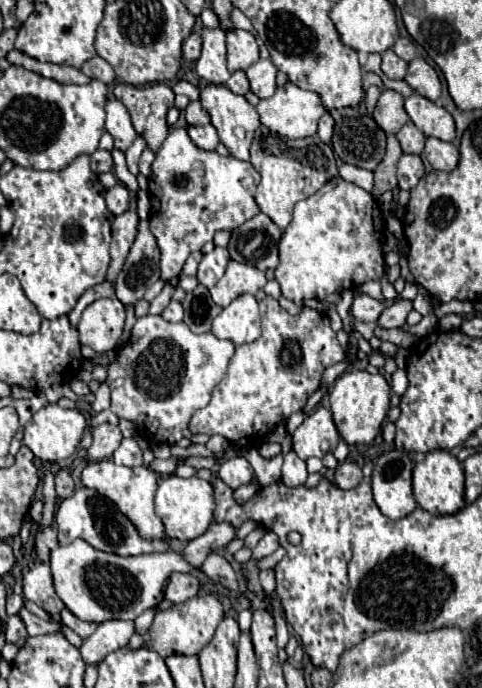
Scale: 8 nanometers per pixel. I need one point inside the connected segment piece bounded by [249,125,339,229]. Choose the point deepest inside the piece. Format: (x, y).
(291, 169)

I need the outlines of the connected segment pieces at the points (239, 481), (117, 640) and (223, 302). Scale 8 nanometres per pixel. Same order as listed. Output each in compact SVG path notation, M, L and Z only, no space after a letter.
M231 457L231 459L221 463L217 475L229 487L239 487L239 485L245 485L245 483L251 481L253 467L251 467L251 463L245 457Z
M107 621L97 627L97 631L83 641L81 655L87 665L99 665L111 651L127 645L135 633L133 621Z
M229 261L225 275L209 289L213 301L219 307L227 307L233 299L237 299L243 293L255 295L263 285L267 277L257 267L251 267L247 263Z

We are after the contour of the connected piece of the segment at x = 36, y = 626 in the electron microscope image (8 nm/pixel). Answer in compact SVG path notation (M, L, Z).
M25 607L19 611L19 617L27 625L29 635L49 635L49 633L61 633L63 631L63 625L57 619L55 621L43 621L37 615L33 615L31 611L27 611Z

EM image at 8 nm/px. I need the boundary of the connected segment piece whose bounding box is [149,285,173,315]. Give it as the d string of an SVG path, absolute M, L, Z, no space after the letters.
M165 285L163 287L163 291L151 301L151 315L161 315L163 313L163 309L167 307L167 303L171 301L171 295L173 295L173 287L171 285Z

